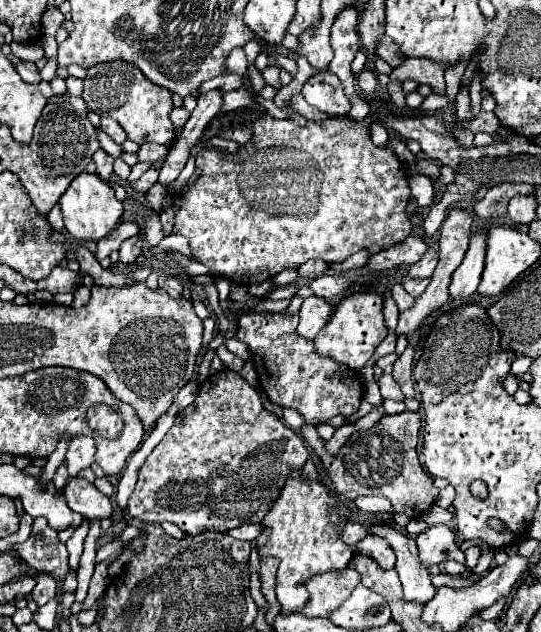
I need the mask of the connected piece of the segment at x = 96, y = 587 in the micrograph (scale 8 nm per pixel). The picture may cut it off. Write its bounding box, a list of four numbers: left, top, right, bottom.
[83,561,109,610]

